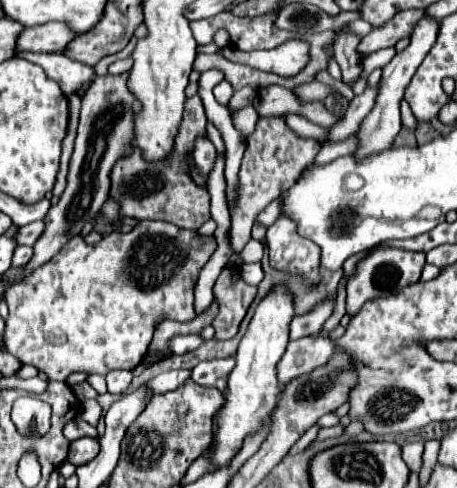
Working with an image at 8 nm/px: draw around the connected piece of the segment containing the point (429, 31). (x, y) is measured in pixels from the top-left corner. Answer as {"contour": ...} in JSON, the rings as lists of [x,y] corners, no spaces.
{"contour":[[[423,18],[413,30],[409,46],[401,54],[395,54],[395,58],[383,68],[383,76],[381,76],[381,82],[379,82],[377,98],[375,98],[375,106],[373,106],[371,114],[367,114],[367,118],[363,118],[363,122],[357,130],[357,140],[359,142],[357,142],[357,150],[351,154],[353,158],[367,158],[367,154],[379,154],[379,150],[391,148],[393,138],[401,130],[399,106],[401,106],[401,100],[405,96],[405,88],[407,88],[409,80],[413,78],[415,70],[419,68],[419,64],[423,62],[423,58],[427,56],[427,52],[431,50],[431,46],[435,44],[437,32],[439,32],[437,20],[435,18]]]}

